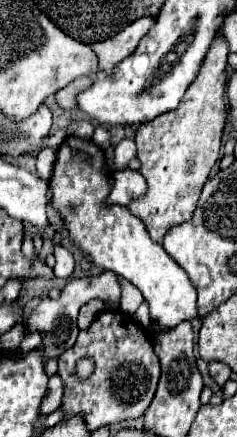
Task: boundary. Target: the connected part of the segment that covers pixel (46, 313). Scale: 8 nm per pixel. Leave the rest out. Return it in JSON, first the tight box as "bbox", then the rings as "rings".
{"bbox":[26,272,122,358],"rings":[[[102,272],[98,276],[90,276],[90,278],[70,278],[66,282],[66,288],[62,288],[62,296],[58,300],[42,300],[38,304],[38,308],[32,312],[32,316],[28,316],[28,326],[26,330],[36,330],[36,332],[48,332],[42,338],[44,344],[44,356],[46,358],[58,358],[64,350],[68,350],[78,336],[78,326],[76,326],[76,316],[78,316],[78,308],[82,308],[88,300],[100,298],[104,304],[118,304],[120,302],[120,292],[122,286],[116,280],[114,272]]]}

